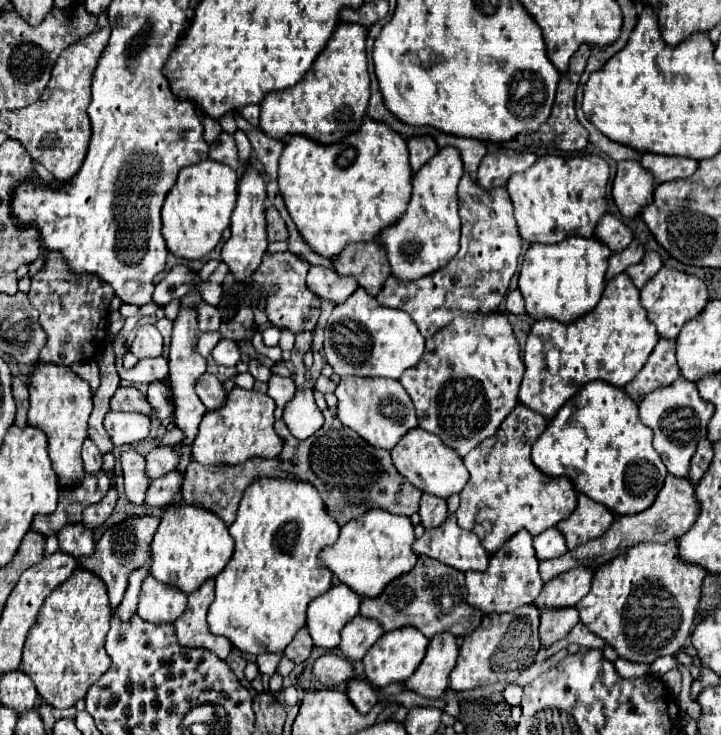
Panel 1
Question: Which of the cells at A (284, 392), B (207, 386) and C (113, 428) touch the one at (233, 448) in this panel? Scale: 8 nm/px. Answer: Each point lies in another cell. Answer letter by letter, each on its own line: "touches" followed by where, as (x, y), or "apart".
A: touches (271, 398)
B: touches (220, 407)
C: apart

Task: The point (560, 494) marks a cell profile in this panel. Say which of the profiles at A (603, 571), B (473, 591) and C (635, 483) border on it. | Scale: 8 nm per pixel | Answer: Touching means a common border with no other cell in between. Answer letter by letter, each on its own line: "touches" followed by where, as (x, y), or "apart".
A: apart
B: touches (511, 537)
C: touches (541, 471)

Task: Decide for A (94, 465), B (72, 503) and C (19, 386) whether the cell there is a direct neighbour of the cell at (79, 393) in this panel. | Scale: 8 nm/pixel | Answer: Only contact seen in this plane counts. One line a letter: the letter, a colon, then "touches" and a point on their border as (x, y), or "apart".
A: touches (81, 455)
B: touches (75, 485)
C: touches (29, 404)

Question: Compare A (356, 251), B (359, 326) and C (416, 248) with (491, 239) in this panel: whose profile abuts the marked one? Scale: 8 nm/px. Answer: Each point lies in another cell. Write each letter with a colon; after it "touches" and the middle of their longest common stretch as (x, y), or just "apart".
A: touches (383, 285)
B: touches (405, 312)
C: touches (454, 254)

